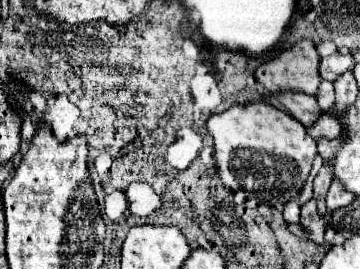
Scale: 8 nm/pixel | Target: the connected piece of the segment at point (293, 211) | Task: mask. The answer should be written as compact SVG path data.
M289 201L289 203L283 205L283 219L287 223L297 223L299 221L299 211L301 211L301 207L297 205L297 201Z

